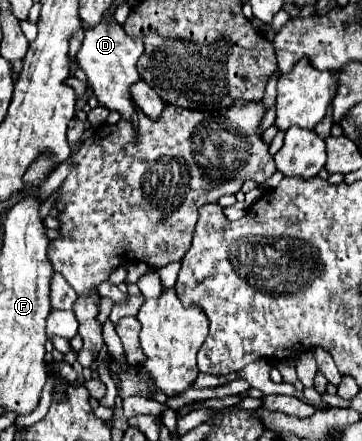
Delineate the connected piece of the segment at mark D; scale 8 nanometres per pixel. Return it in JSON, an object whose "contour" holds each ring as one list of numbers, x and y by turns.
{"contour":[[102,17,98,25,86,29,82,47,76,55,76,61,84,69,88,83,94,89,94,95,98,97,100,105,120,111,120,115,128,121,134,121,134,125,138,123,138,119,136,119,136,107,130,97,130,85,140,77,136,71,136,61,142,55,142,51,144,43,140,37,138,39,128,37,124,27,114,17]]}

